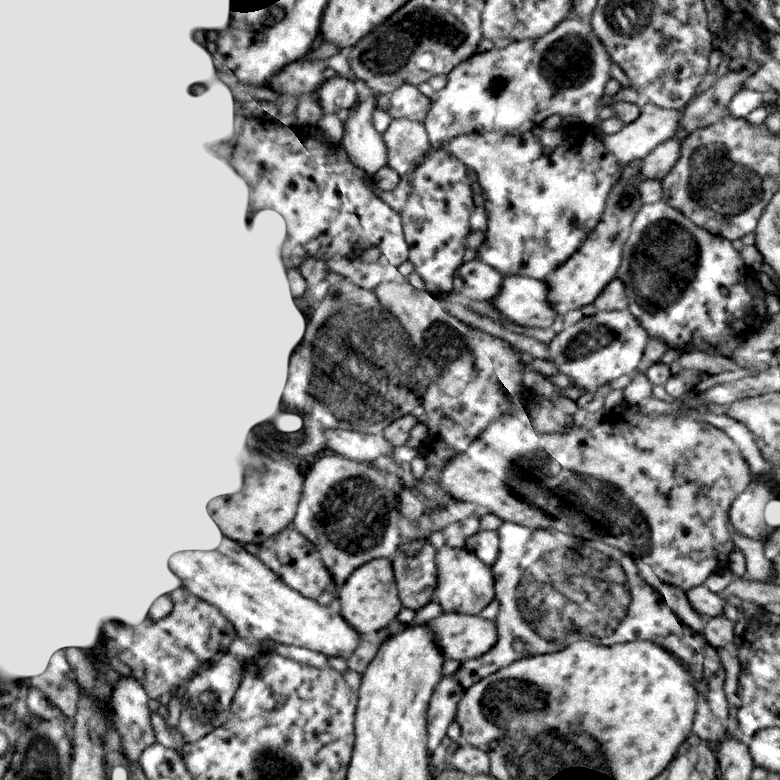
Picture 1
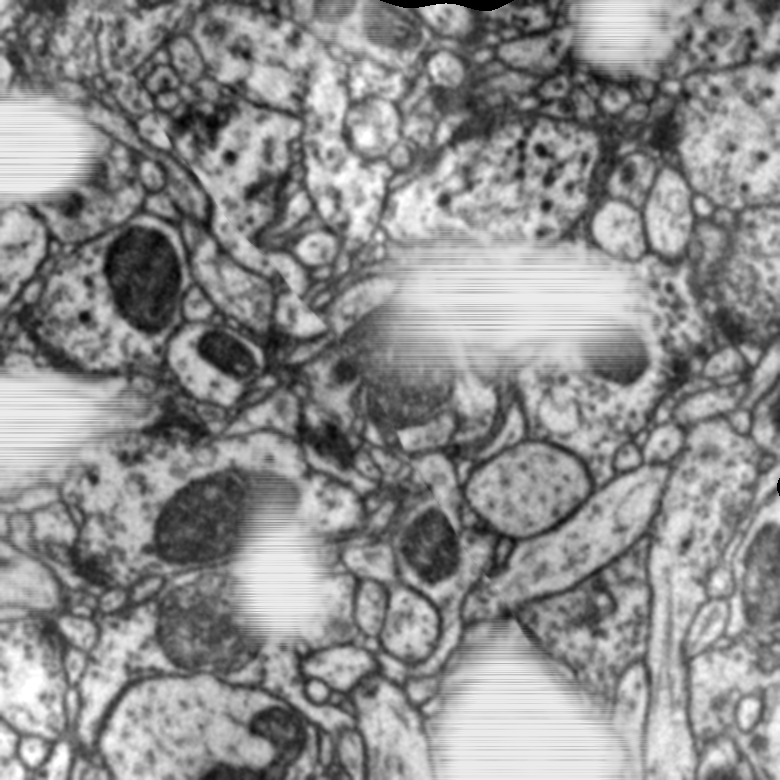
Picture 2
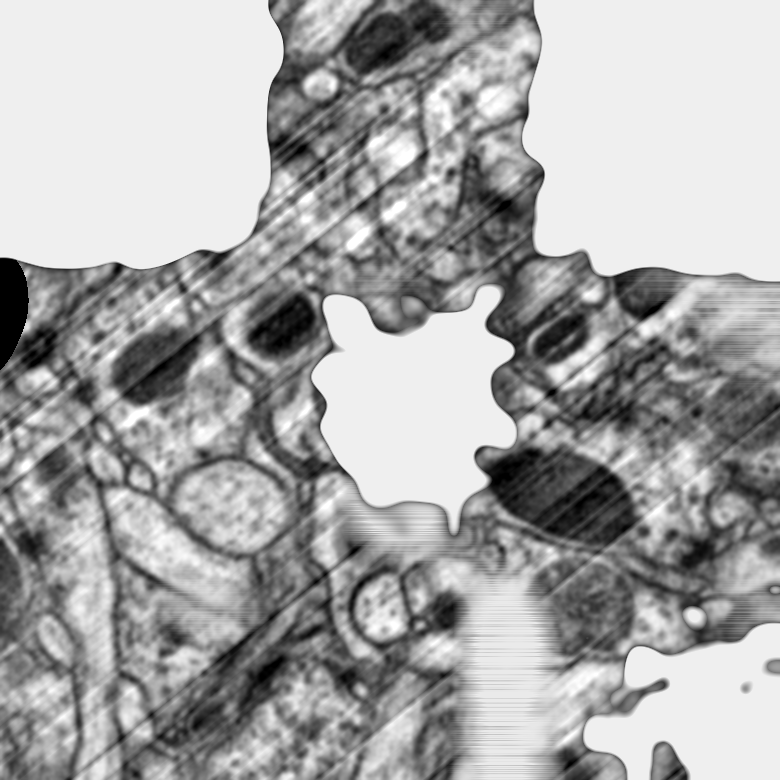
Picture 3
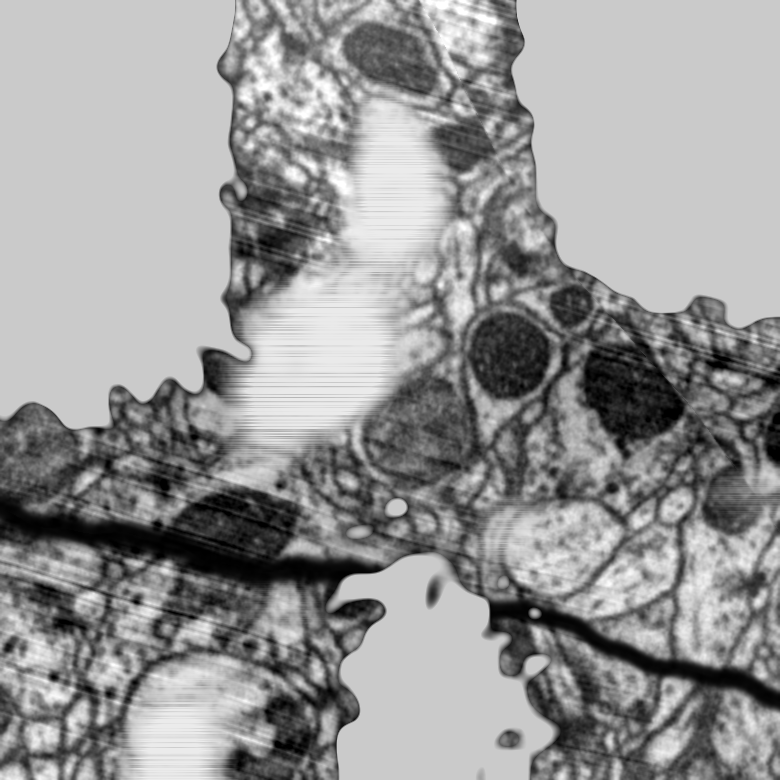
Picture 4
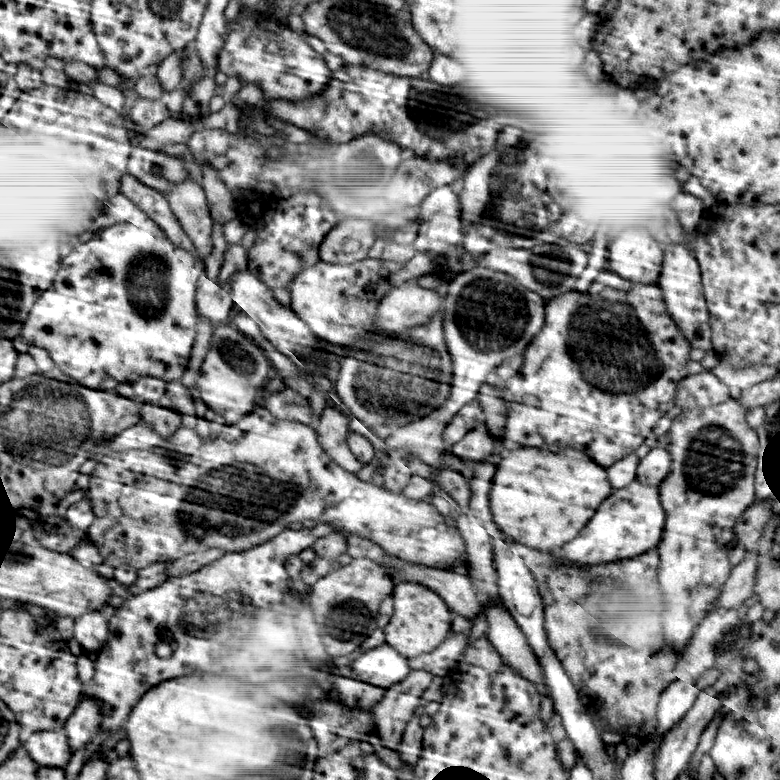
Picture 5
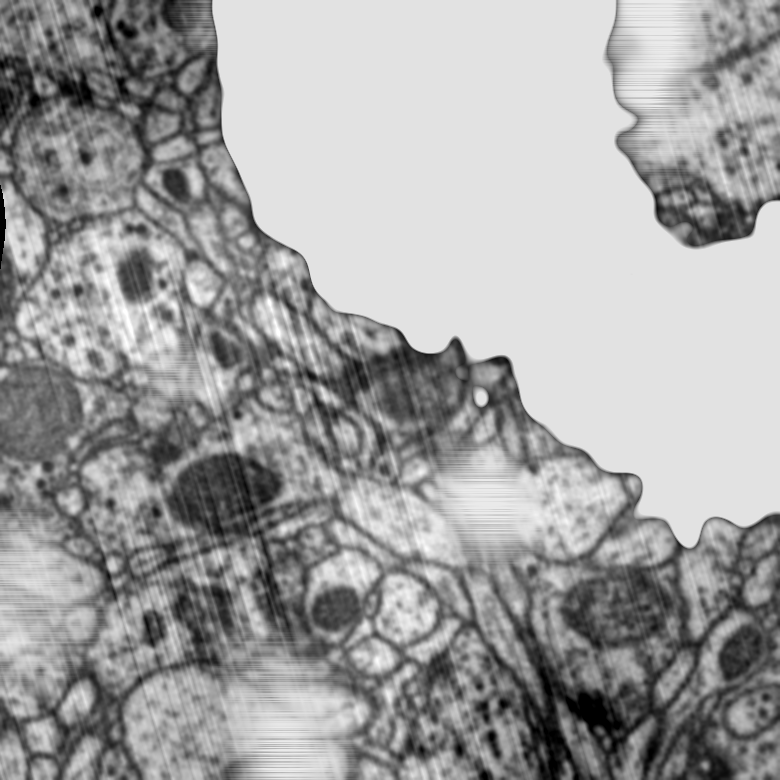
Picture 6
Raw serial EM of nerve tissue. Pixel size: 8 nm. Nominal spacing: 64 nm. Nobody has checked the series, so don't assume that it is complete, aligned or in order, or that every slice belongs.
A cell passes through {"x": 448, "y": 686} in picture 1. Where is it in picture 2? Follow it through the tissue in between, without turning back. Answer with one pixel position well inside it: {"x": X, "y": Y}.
{"x": 350, "y": 746}

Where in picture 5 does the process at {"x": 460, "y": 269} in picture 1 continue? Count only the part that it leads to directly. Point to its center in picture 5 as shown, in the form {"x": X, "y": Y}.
{"x": 351, "y": 241}

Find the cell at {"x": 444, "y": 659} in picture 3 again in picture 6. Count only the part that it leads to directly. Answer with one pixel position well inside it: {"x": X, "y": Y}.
{"x": 376, "y": 657}

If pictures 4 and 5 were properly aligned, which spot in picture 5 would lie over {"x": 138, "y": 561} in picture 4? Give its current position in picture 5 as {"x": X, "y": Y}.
{"x": 134, "y": 588}

